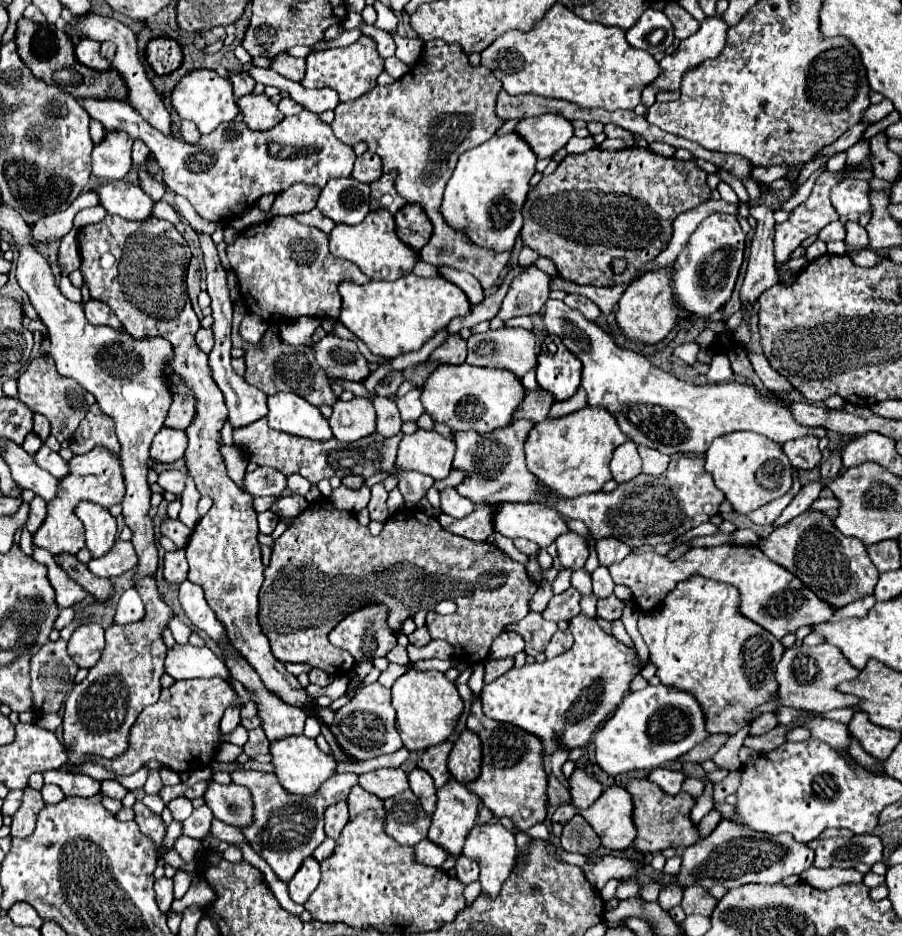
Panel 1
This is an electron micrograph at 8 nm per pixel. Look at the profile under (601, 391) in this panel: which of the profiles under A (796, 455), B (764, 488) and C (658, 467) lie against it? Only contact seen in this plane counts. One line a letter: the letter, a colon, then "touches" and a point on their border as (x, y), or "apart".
A: touches (801, 436)
B: touches (743, 430)
C: touches (656, 450)

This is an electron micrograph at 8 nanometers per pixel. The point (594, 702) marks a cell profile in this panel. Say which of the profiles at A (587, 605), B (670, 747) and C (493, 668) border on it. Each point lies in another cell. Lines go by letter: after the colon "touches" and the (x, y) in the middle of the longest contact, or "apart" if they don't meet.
A: touches (587, 616)
B: touches (610, 717)
C: touches (498, 676)

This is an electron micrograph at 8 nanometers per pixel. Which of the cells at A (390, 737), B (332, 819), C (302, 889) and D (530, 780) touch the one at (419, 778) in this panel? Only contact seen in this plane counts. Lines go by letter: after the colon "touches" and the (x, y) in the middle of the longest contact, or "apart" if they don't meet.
A: apart
B: apart
C: apart
D: apart

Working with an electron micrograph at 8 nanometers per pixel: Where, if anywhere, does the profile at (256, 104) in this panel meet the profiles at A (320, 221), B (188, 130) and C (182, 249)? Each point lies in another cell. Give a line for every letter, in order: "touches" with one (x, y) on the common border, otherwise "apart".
A: apart
B: apart
C: apart

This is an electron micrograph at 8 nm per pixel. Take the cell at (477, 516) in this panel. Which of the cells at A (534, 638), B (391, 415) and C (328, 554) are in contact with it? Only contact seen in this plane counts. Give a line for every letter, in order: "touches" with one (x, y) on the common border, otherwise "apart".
A: apart
B: apart
C: touches (456, 533)

